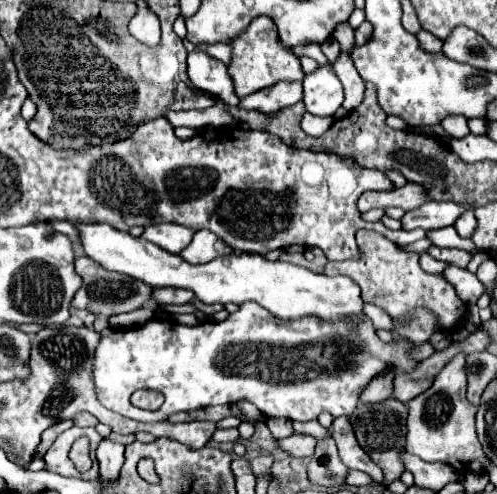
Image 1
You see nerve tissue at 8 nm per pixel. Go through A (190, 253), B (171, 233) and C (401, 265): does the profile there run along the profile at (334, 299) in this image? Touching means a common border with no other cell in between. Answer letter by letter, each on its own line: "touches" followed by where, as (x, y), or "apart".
A: touches (206, 262)
B: touches (158, 246)
C: touches (350, 279)

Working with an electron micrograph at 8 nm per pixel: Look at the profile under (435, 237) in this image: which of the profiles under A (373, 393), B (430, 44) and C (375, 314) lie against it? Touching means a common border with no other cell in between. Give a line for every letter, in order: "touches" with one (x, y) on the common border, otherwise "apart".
A: apart
B: apart
C: apart

